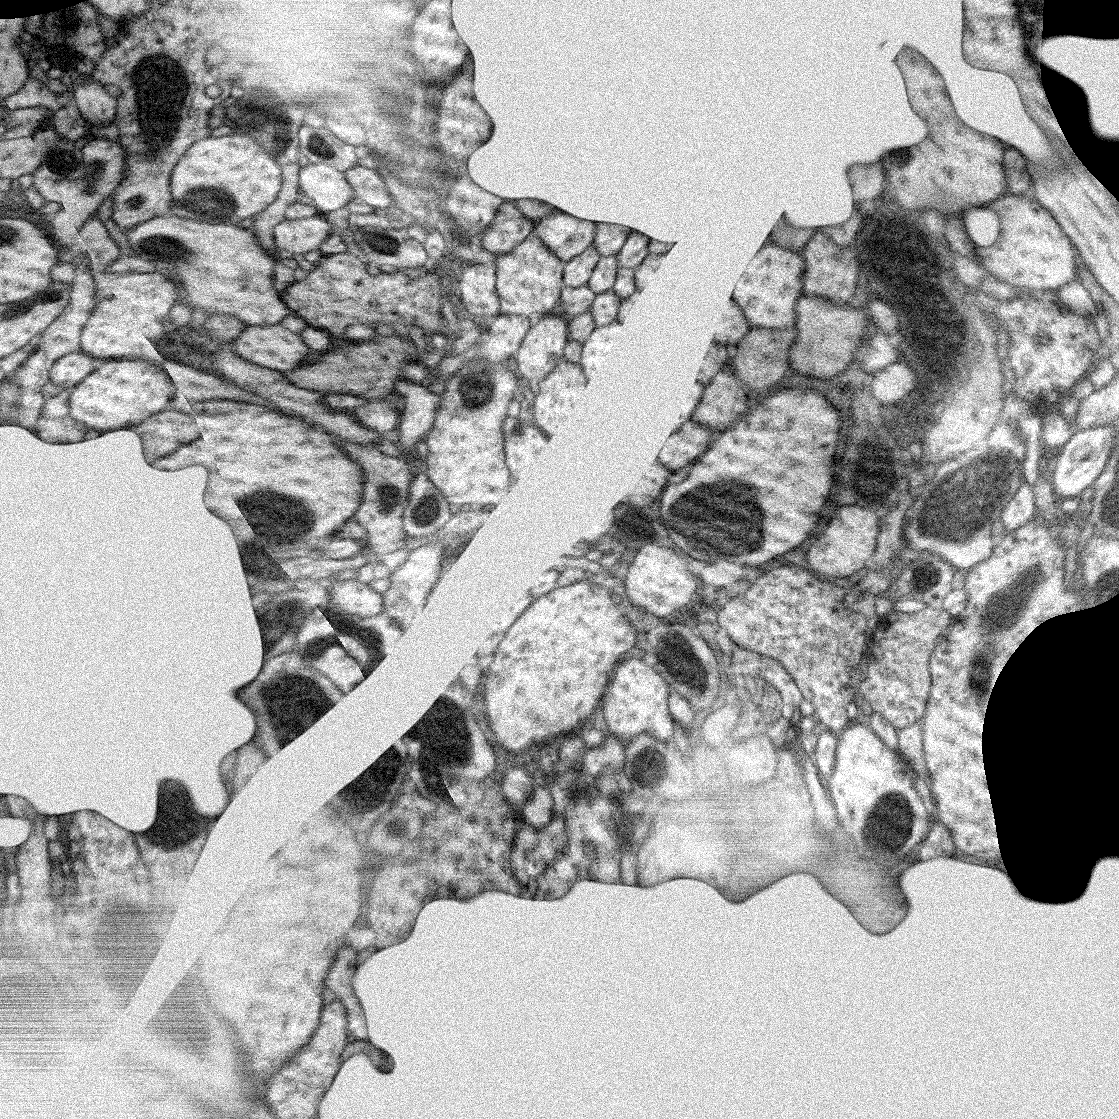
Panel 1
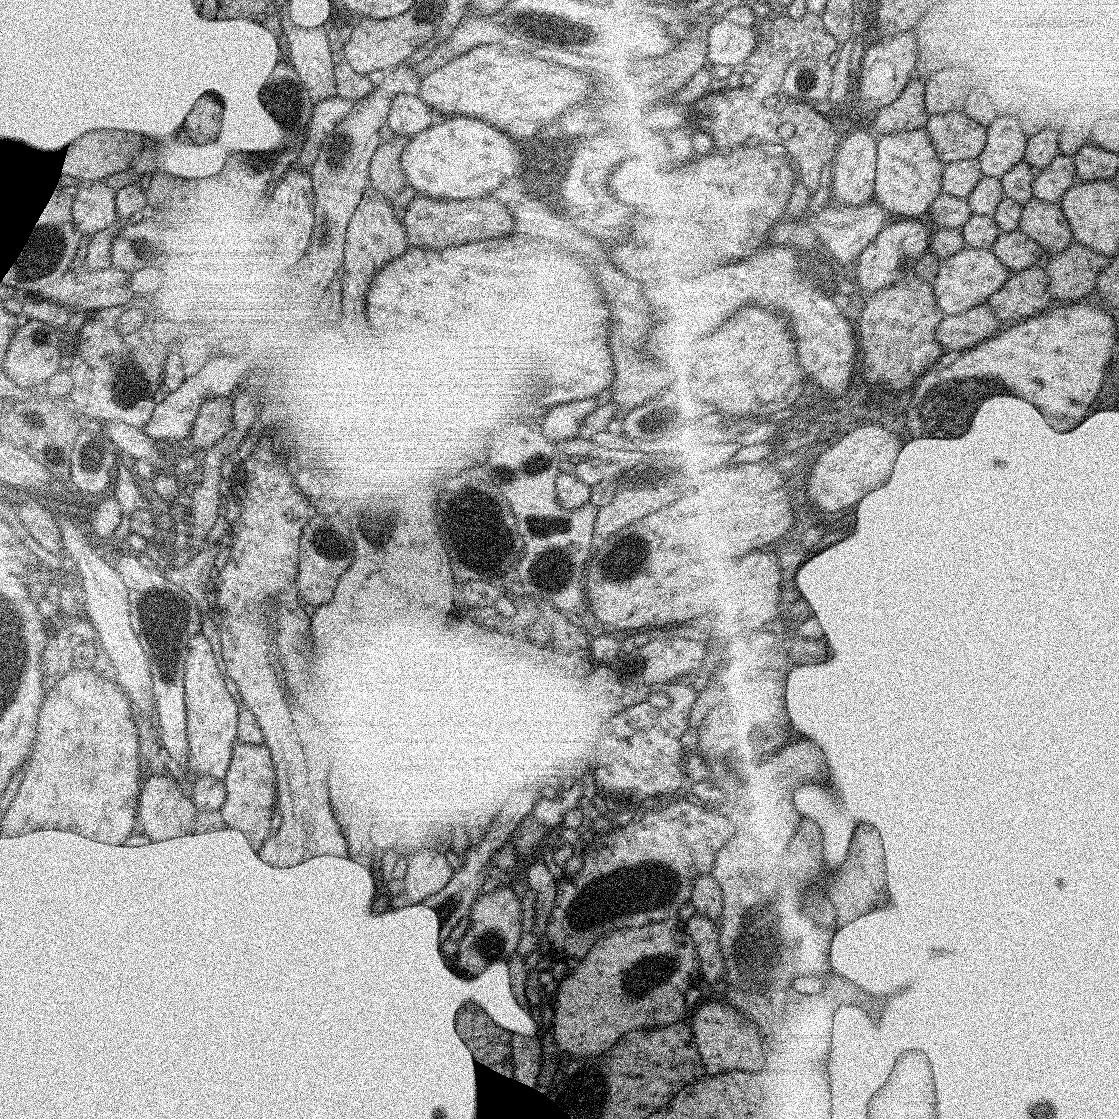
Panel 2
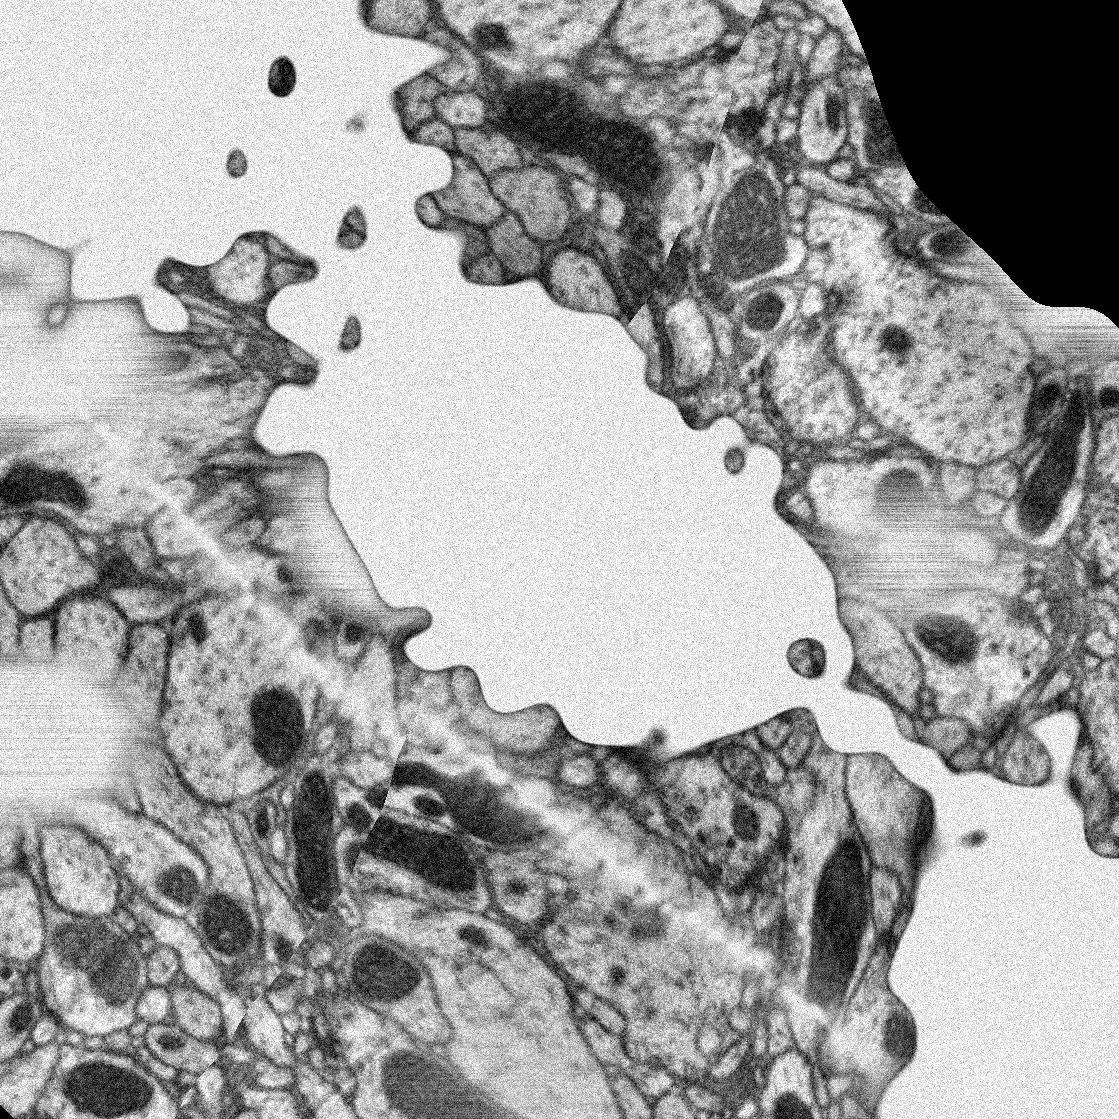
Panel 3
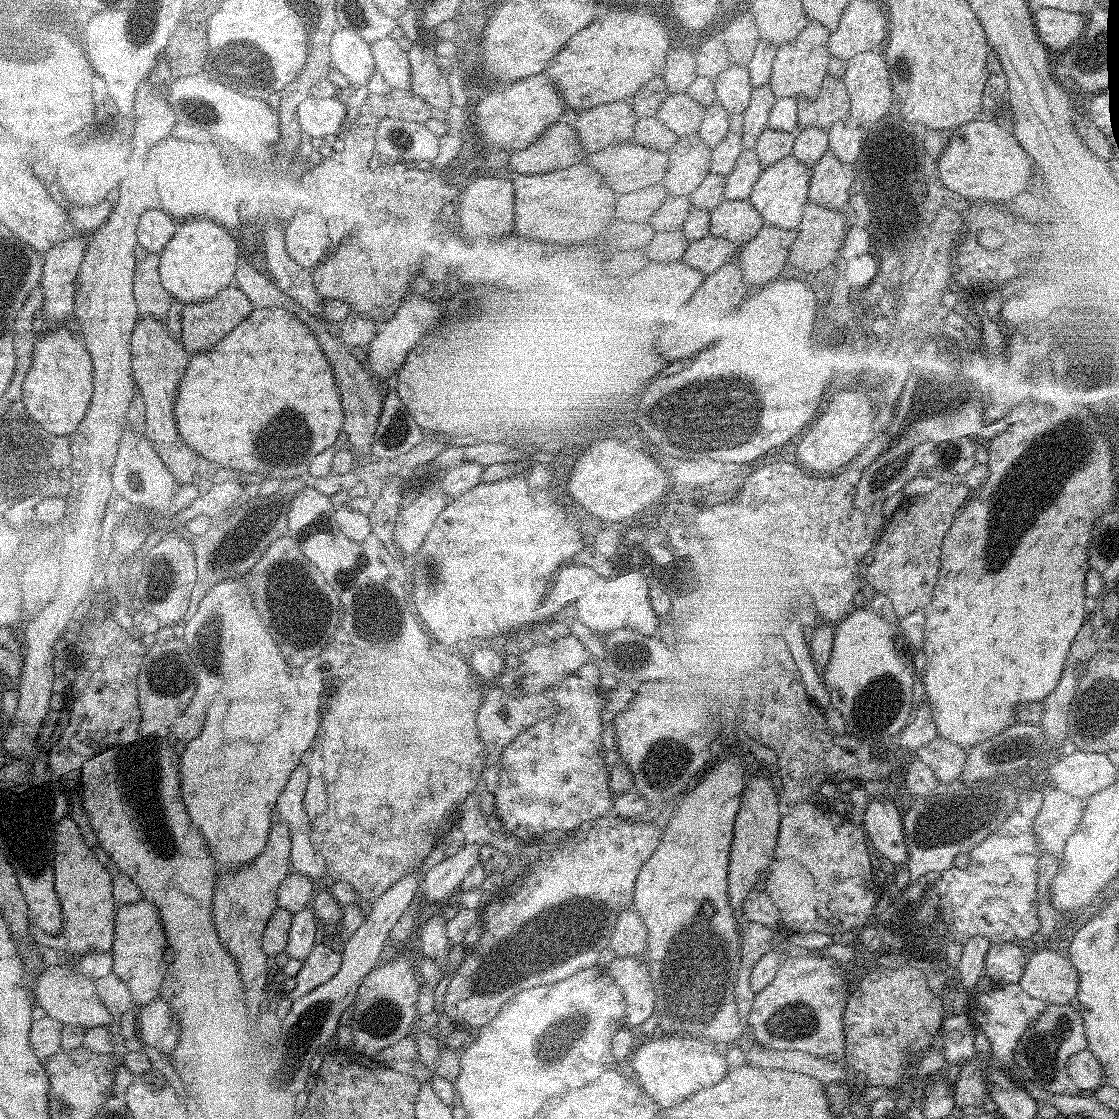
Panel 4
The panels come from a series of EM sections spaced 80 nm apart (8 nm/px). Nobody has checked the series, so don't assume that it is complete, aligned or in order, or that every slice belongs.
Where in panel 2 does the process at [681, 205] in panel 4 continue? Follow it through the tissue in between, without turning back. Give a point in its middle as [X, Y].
[984, 200]

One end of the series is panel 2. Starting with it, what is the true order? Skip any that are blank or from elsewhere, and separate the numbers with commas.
2, 4, 1, 3

